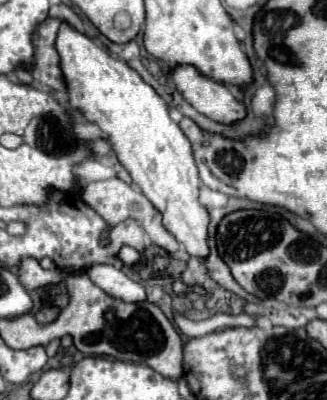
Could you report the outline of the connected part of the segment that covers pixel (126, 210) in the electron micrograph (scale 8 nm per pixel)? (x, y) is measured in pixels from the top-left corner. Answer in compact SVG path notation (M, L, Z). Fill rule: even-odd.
M120 179L94 181L94 183L90 183L90 185L84 187L82 199L84 199L84 203L88 203L98 215L102 215L102 219L108 223L108 227L114 227L116 223L120 223L120 221L132 217L132 219L136 219L136 221L142 223L144 231L148 233L148 237L152 239L154 245L158 245L160 249L164 249L164 251L170 253L170 255L178 251L178 245L180 245L180 243L178 243L176 237L164 227L160 211L156 211L156 207L152 207L152 203L146 199L146 195L144 195L142 191L138 191L136 187L132 187L132 185L128 185L128 183L120 181Z

